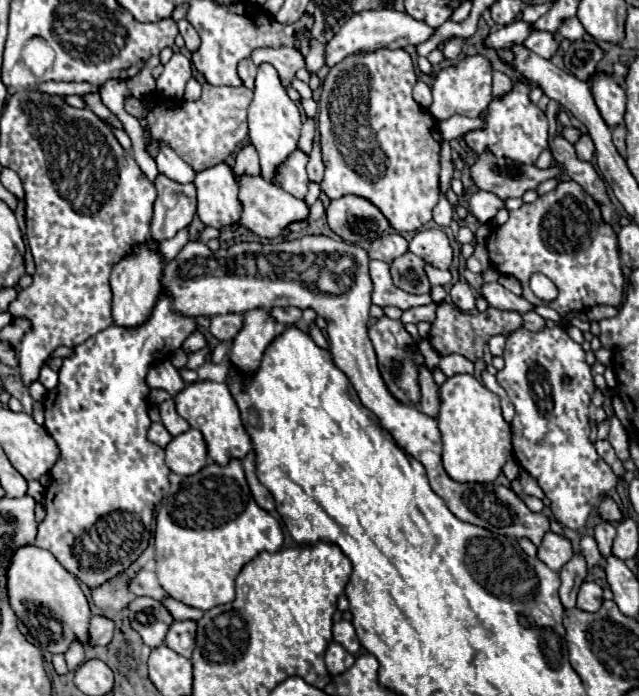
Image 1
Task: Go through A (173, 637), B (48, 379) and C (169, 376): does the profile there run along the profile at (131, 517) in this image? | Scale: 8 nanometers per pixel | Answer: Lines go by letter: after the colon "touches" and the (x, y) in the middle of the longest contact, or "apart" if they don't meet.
A: apart
B: touches (56, 384)
C: touches (147, 373)

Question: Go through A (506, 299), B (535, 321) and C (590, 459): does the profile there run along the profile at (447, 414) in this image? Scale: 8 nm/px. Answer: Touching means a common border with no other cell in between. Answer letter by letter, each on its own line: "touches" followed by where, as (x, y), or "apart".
A: apart
B: apart
C: touches (511, 440)

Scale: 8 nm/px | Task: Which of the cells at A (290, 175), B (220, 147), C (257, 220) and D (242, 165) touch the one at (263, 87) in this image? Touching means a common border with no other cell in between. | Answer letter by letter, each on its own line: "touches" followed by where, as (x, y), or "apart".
A: touches (283, 163)
B: touches (246, 116)
C: touches (266, 179)
D: touches (257, 154)

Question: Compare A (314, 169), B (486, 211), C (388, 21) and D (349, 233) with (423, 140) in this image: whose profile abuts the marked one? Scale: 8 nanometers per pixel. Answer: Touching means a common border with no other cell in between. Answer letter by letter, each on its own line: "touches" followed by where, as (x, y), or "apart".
A: touches (321, 160)
B: apart
C: touches (367, 51)
D: touches (369, 202)

